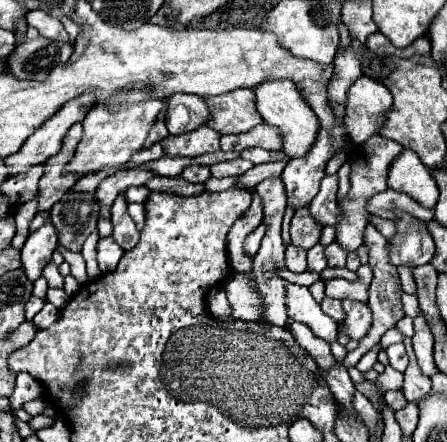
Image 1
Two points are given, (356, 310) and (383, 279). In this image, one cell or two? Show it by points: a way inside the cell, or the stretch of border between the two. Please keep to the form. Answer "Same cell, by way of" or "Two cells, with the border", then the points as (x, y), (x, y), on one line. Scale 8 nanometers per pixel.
Two cells, with the border (360, 342), (365, 336), (367, 336), (368, 331), (370, 331), (370, 329), (372, 328), (373, 323), (372, 310), (369, 308), (369, 305), (365, 300)

